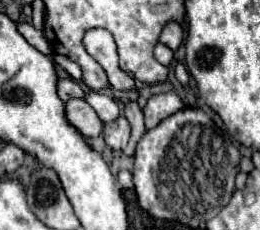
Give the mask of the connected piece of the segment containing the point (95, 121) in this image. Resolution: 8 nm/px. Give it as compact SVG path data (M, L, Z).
M69 99L65 103L65 115L67 121L85 137L97 137L103 129L101 119L85 99Z

